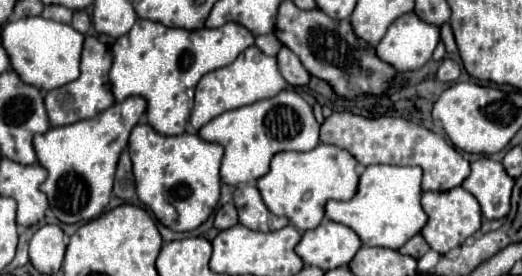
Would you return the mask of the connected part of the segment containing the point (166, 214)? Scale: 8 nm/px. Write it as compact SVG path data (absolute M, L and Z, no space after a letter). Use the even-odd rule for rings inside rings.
M138 123L130 133L128 153L138 199L162 225L172 231L194 231L216 211L220 197L218 171L224 155L222 145L208 143L194 133L166 137L156 133L148 123Z

